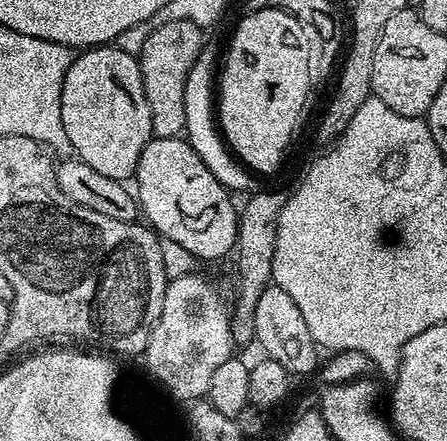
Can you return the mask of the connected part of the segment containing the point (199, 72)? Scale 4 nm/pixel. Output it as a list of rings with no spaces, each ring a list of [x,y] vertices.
[[[207,39],[200,52],[200,57],[197,58],[195,66],[192,66],[192,71],[188,74],[187,85],[184,86],[184,108],[185,108],[185,139],[196,154],[200,155],[200,160],[204,162],[204,166],[212,171],[212,176],[218,182],[227,188],[227,191],[237,194],[248,194],[257,189],[257,180],[244,167],[226,147],[224,139],[222,139],[221,131],[217,126],[216,114],[214,111],[214,87],[216,84],[216,67],[220,58],[220,48],[218,52],[218,44],[214,40]]]

